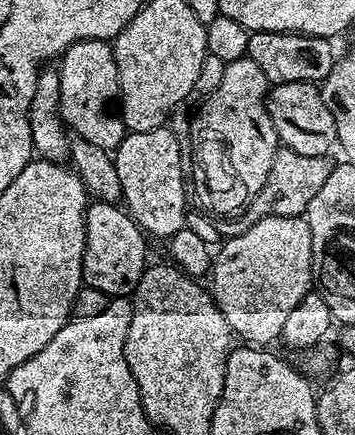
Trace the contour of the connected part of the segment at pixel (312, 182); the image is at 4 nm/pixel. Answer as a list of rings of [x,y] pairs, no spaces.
[[[281,148],[273,156],[273,168],[269,168],[269,180],[257,192],[257,196],[252,202],[248,202],[242,211],[236,213],[228,222],[223,222],[219,226],[220,239],[226,240],[233,236],[241,236],[257,224],[257,220],[273,216],[303,216],[309,208],[309,200],[317,196],[317,192],[329,176],[332,159],[327,156],[301,156],[301,152]]]

